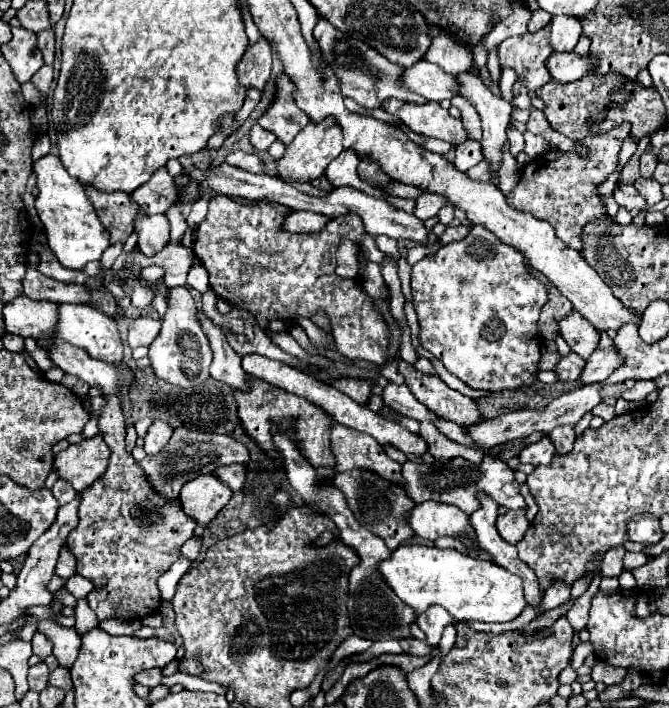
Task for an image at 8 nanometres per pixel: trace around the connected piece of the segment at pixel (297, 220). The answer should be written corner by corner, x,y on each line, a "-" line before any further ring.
291,212
283,228
287,232
319,232
327,226
331,218
317,212

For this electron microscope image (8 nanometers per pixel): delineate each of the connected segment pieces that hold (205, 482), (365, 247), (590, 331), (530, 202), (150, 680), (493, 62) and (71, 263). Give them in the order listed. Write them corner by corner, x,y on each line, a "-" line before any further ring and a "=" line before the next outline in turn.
199,474
181,488
181,506
185,514
195,518
199,524
209,524
217,512
231,498
229,486
225,486
215,474
=
366,234
359,245
366,259
379,265
383,262
383,256
385,255
377,248
373,236
=
575,308
569,316
559,320
559,334
565,338
571,350
575,350
585,360
591,356
599,342
599,332
=
623,122
607,134
583,138
581,144
589,148
589,160
583,160
575,152
559,152
559,150
549,150
533,158
523,168
517,188
507,196
507,204
519,212
527,212
539,220
549,222
555,228
557,238
561,238
573,250
581,250
579,236
583,224
595,220
597,216
607,214
605,204
597,196
597,184
603,182
617,168
619,150
629,132
631,132
629,122
=
151,668
151,670
147,670
147,672
135,676
135,682
137,682
137,684
143,684
143,686
147,686
147,688
159,686
161,680
163,680
163,674
161,674
159,668
=
495,47
489,54
487,60
487,67
490,73
490,77
494,83
499,84
501,77
501,67
499,64
499,58
497,56
497,48
=
47,154
33,164
37,176
37,198
35,208
43,222
49,248
65,268
81,270
91,260
101,260
103,250
109,246
109,234
97,220
95,208
83,192
83,184
69,176
59,156

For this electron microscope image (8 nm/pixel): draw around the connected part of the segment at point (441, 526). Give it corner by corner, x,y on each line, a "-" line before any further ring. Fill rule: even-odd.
433,500
413,506
413,510
407,512
407,524
417,536
427,540
459,534
467,534
475,540
475,530
471,528
469,516
463,514
463,510

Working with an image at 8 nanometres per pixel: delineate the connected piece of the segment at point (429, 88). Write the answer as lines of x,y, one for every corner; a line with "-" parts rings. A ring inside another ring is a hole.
419,60
413,68
405,68
399,84
405,90
411,90
427,100
441,102
443,98
455,96
455,78
443,72
439,66
429,64
427,60

